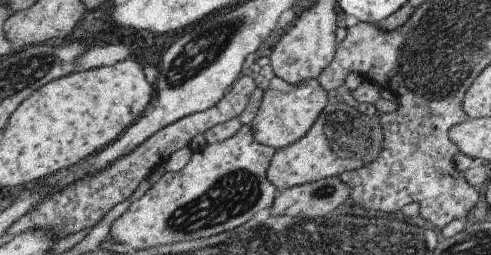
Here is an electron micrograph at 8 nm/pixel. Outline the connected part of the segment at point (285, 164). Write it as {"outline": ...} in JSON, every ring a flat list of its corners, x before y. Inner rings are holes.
{"outline":[[331,99,320,111,316,121,302,139,273,151,266,167,266,179,277,192,290,187,335,176,346,170,354,170,374,161,382,147,382,129,377,115,369,117,352,106]]}

